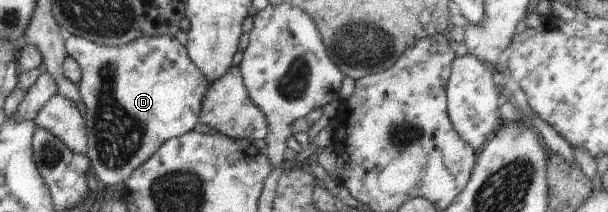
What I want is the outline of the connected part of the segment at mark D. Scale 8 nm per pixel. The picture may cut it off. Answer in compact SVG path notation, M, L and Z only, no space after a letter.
M72 35L65 41L66 53L80 67L78 83L81 100L86 105L87 157L95 178L107 192L111 186L124 183L134 171L145 163L166 141L192 132L199 122L202 99L208 92L209 83L192 63L186 47L170 35L151 37L140 35L138 39L120 45L107 47Z

